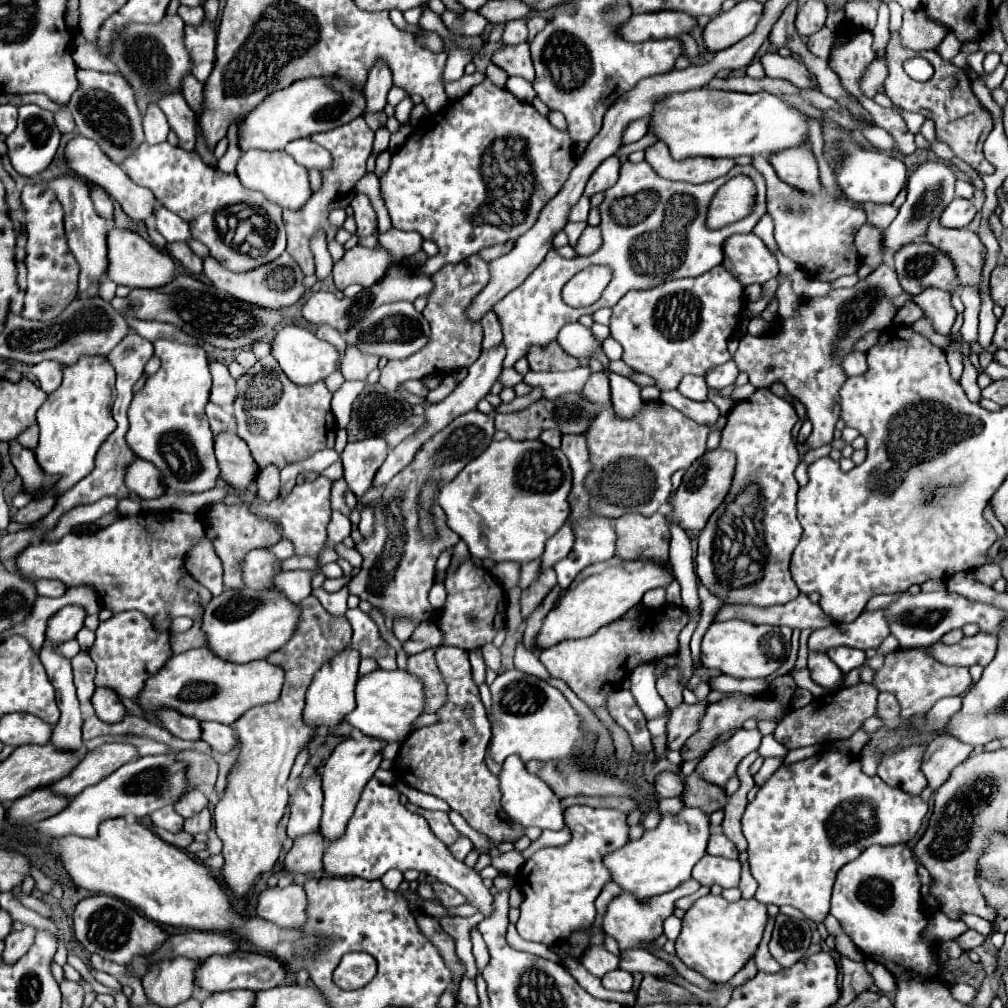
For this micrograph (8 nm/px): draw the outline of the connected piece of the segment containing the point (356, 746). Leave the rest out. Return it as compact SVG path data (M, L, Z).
M361 735L361 737L347 737L341 741L327 763L323 765L323 793L325 793L325 803L323 803L323 819L321 819L321 835L325 841L333 841L343 835L347 821L351 819L351 813L355 811L355 805L361 797L361 791L365 789L367 781L373 777L373 773L379 769L383 761L383 747L387 743Z

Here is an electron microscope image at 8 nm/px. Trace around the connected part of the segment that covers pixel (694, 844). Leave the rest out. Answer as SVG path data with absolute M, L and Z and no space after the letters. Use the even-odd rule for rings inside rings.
M685 807L677 815L663 815L659 825L645 831L641 839L629 841L621 849L607 853L607 857L603 857L603 865L609 869L611 881L615 881L623 891L633 893L637 901L643 901L653 895L667 893L687 881L693 865L705 855L707 841L709 817L701 809Z

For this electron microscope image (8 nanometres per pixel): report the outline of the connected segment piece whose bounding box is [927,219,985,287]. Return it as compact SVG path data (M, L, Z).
M939 219L931 221L927 229L927 243L935 245L957 269L959 283L965 285L981 285L981 269L983 269L983 243L977 233L971 229L947 229L939 223Z

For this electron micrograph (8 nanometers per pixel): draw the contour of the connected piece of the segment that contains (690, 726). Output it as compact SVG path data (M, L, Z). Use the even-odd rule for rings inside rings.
M701 681L695 689L697 695L697 703L695 705L687 705L681 703L677 709L671 711L669 721L667 721L667 749L681 749L685 745L685 741L699 731L699 721L703 717L703 711L707 709L707 695L709 695L709 687L705 681Z

